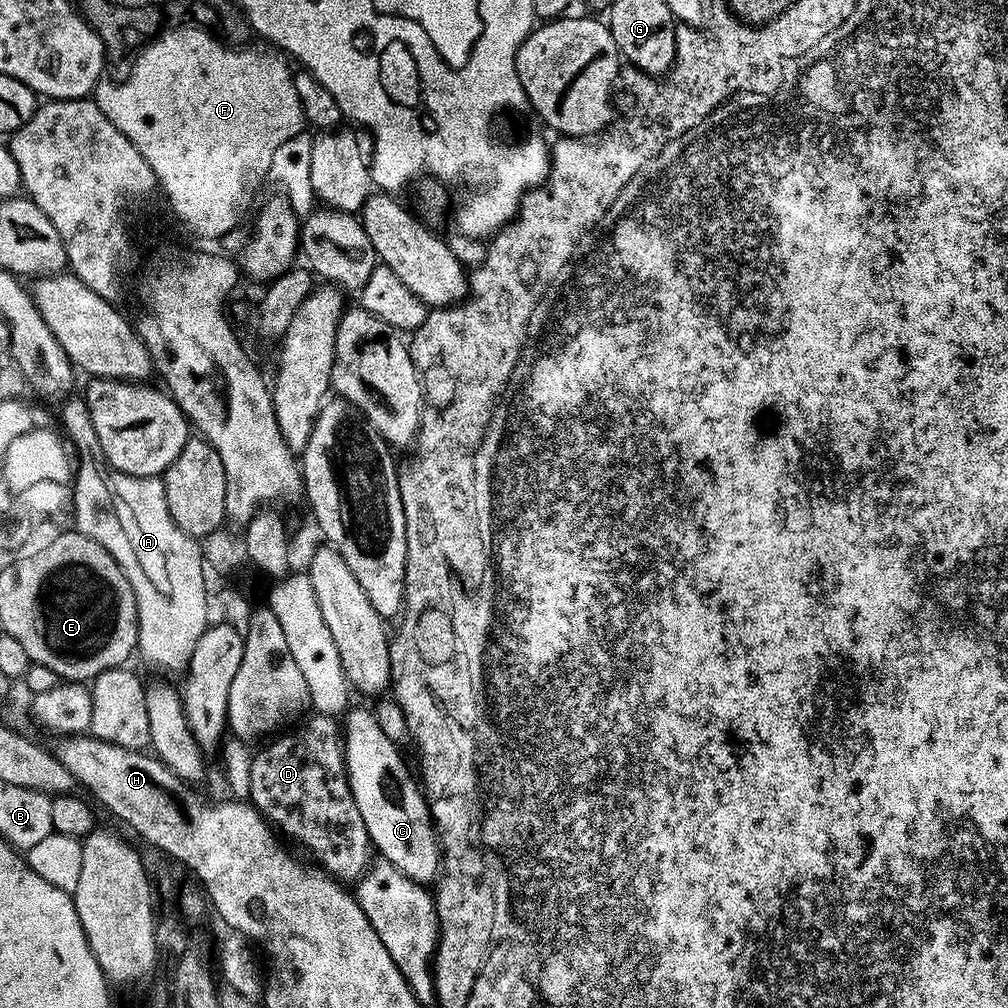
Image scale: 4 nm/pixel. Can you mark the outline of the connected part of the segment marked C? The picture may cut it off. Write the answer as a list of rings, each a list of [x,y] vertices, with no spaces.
[[[354,708],[342,720],[344,769],[348,772],[354,802],[358,802],[358,814],[362,814],[362,822],[366,822],[372,847],[414,883],[431,885],[442,867],[440,838],[432,822],[431,807],[413,769],[412,772],[408,769],[400,753],[401,745],[382,734],[375,711]]]

